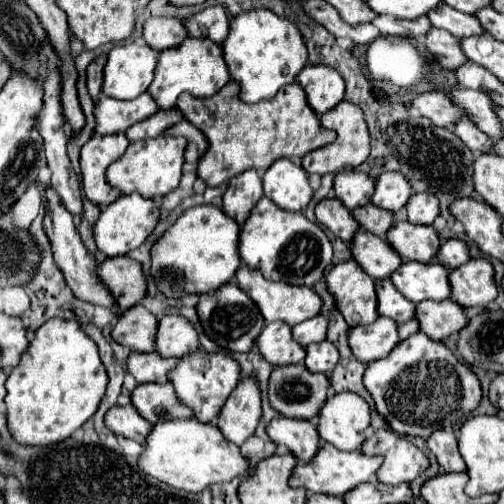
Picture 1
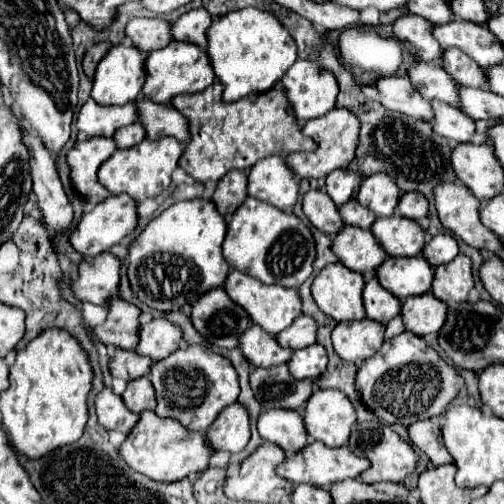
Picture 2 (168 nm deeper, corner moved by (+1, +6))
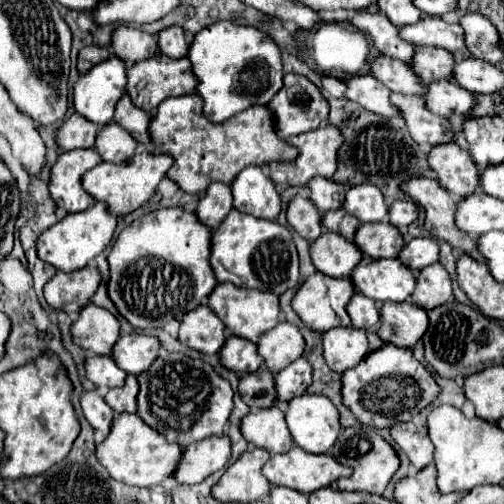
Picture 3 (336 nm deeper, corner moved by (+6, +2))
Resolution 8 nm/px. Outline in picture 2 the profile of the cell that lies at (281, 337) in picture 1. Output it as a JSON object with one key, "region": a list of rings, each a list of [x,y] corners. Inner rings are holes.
{"region":[[[258,326],[246,328],[238,338],[238,348],[242,356],[256,368],[270,368],[278,364],[286,364],[292,356],[292,352],[286,352],[286,348],[278,348],[278,342],[268,332],[262,332]]]}

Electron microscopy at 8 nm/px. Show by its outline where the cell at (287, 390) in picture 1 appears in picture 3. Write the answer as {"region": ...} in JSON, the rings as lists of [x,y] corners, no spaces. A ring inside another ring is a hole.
{"region":[[[261,368],[253,374],[245,374],[239,380],[241,400],[253,410],[277,406],[277,390],[275,390],[273,380],[275,380],[275,376],[271,372],[265,372],[265,368]]]}

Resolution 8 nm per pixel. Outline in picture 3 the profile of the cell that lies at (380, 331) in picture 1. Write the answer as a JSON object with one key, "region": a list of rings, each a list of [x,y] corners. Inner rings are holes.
{"region":[[[331,328],[323,334],[323,356],[335,372],[345,372],[357,366],[367,352],[367,332],[361,328]]]}

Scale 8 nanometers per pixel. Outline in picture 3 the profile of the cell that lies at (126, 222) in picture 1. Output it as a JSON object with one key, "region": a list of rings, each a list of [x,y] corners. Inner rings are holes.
{"region":[[[95,202],[83,212],[67,214],[61,222],[45,230],[37,238],[37,254],[47,264],[53,264],[55,268],[63,272],[73,272],[79,268],[85,268],[97,254],[101,254],[113,240],[117,228],[117,216],[109,212],[109,206],[103,202]]]}

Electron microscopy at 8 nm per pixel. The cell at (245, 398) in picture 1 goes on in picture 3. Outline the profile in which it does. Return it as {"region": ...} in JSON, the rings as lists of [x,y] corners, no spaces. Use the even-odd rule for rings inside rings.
{"region":[[[211,436],[209,440],[193,442],[185,448],[183,460],[175,470],[175,478],[181,484],[197,484],[215,470],[223,468],[231,458],[231,438]]]}

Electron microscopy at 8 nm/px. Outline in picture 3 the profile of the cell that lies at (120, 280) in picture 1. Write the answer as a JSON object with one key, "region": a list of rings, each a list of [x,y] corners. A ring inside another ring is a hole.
{"region":[[[85,266],[77,272],[57,272],[45,284],[45,300],[57,308],[65,310],[67,314],[75,316],[81,308],[91,302],[93,294],[101,284],[101,272],[97,266]]]}

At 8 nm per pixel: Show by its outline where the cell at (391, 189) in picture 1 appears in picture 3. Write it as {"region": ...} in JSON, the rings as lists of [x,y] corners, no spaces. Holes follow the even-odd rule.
{"region":[[[357,184],[347,190],[343,208],[357,216],[359,222],[381,222],[387,216],[387,204],[375,184]]]}

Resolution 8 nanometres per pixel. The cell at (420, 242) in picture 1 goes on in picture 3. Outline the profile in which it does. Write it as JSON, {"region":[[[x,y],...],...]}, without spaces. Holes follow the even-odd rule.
{"region":[[[375,222],[361,224],[357,228],[355,244],[371,258],[399,258],[401,246],[405,246],[405,238],[393,224]]]}

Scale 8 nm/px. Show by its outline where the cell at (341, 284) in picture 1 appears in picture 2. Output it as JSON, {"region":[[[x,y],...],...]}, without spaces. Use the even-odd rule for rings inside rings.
{"region":[[[328,264],[312,284],[312,298],[318,308],[336,322],[362,320],[362,274],[348,270],[342,264]]]}

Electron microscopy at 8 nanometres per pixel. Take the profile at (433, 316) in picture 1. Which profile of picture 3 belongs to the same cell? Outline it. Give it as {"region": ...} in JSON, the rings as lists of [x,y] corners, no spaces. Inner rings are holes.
{"region":[[[385,302],[381,306],[381,318],[383,322],[379,328],[379,336],[383,338],[383,342],[403,346],[403,348],[411,348],[429,328],[429,316],[425,308],[417,308],[413,302]]]}

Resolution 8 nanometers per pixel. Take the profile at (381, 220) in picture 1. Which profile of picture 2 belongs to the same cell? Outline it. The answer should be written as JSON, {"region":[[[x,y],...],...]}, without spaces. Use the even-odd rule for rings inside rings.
{"region":[[[350,200],[348,204],[342,204],[338,208],[338,212],[340,212],[344,224],[358,226],[358,228],[364,228],[364,230],[368,230],[370,224],[374,224],[374,220],[376,220],[374,212],[370,212],[368,208],[362,208],[358,204],[358,200]]]}

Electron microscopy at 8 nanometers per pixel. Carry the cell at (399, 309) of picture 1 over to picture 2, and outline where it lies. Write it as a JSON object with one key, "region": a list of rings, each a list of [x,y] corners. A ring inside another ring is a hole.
{"region":[[[370,280],[364,286],[364,310],[366,310],[366,318],[386,324],[388,320],[392,320],[394,316],[400,314],[400,300],[396,296],[392,296],[390,292],[386,292],[378,280]]]}

